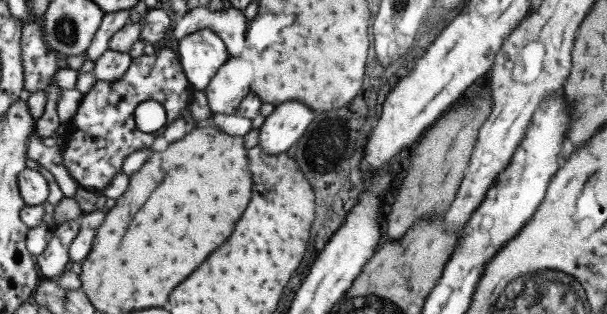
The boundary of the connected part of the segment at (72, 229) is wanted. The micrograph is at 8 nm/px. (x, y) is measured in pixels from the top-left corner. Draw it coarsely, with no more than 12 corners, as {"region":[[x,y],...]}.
{"region":[[81,220],[53,227],[53,238],[37,259],[43,278],[60,278]]}

